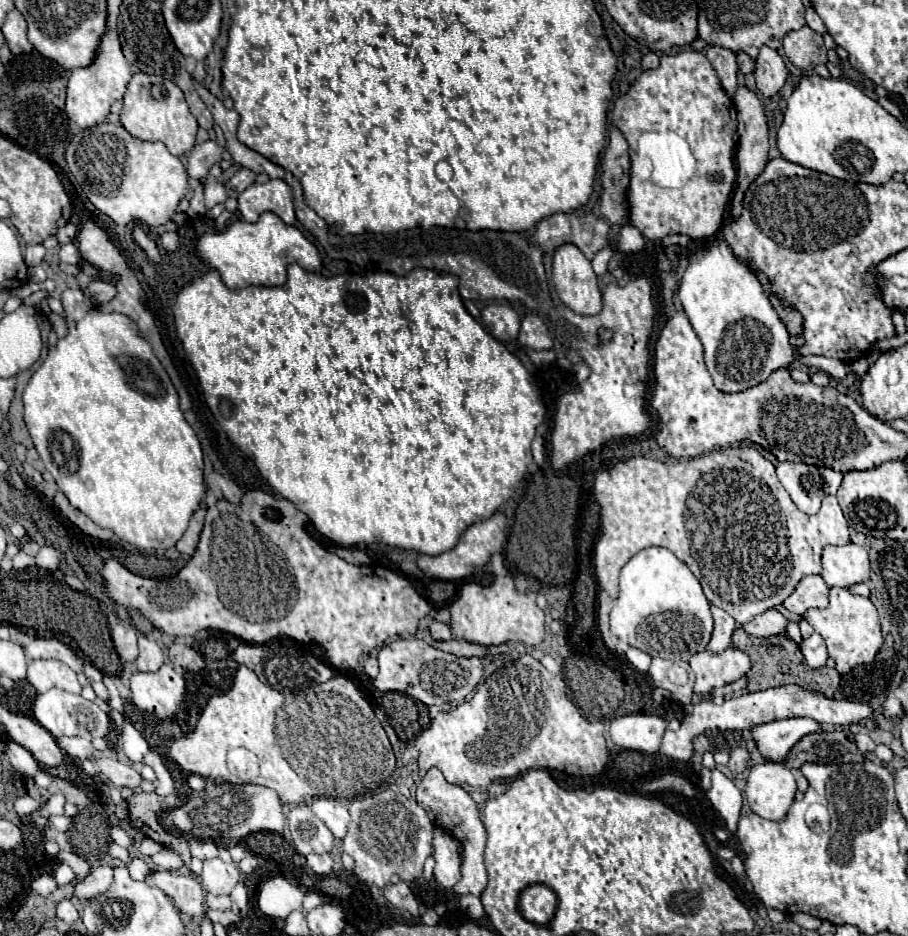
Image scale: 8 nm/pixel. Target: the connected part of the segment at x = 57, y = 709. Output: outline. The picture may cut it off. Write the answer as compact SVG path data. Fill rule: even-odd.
M51 688L47 694L39 694L33 702L33 714L37 722L47 728L55 738L59 736L81 736L87 740L93 738L105 738L111 732L111 720L109 714L103 712L95 702L85 700L83 696L69 694L59 688Z

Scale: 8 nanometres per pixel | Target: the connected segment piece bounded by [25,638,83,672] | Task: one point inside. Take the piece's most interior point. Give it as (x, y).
(41, 648)

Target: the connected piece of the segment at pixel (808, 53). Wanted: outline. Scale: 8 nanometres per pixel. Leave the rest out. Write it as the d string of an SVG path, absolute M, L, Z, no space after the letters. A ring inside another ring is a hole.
M809 26L787 34L783 40L783 52L793 66L807 72L811 72L817 64L827 64L827 48L823 38Z

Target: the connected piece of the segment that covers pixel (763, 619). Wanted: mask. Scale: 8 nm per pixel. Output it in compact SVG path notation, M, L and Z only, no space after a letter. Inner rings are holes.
M767 610L763 614L759 614L757 618L753 618L751 622L747 622L743 626L745 632L749 632L751 636L761 636L761 638L771 638L771 636L779 636L785 634L789 620L779 612L779 610Z

